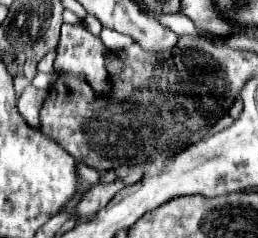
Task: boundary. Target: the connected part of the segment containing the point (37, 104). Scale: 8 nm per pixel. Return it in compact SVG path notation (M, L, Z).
M29 86L21 96L19 96L19 102L17 102L17 108L19 108L19 114L25 118L25 122L31 126L31 128L39 128L39 110L43 106L43 98L47 96L47 90L37 90L33 86Z

